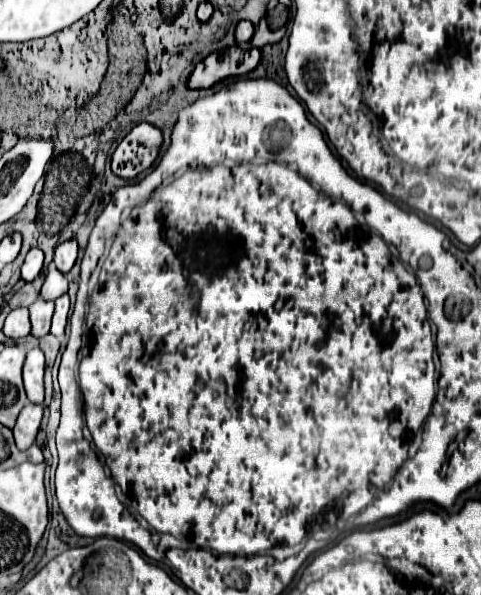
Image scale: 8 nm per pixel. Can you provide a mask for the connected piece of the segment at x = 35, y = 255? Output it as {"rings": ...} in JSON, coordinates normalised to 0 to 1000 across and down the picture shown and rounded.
{"rings":[[[64,418],[52,432],[52,442],[44,449],[44,466],[52,472],[69,472],[89,452],[89,422],[85,418]]]}

